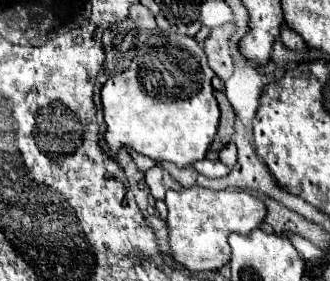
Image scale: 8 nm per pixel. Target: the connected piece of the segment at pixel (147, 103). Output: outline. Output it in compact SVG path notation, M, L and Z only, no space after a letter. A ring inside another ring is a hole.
M152 35L136 53L130 67L110 77L100 91L106 133L104 139L112 153L120 147L132 147L136 153L154 161L170 161L178 167L188 167L204 159L218 127L220 109L212 95L212 69L206 63L202 45L186 35Z

